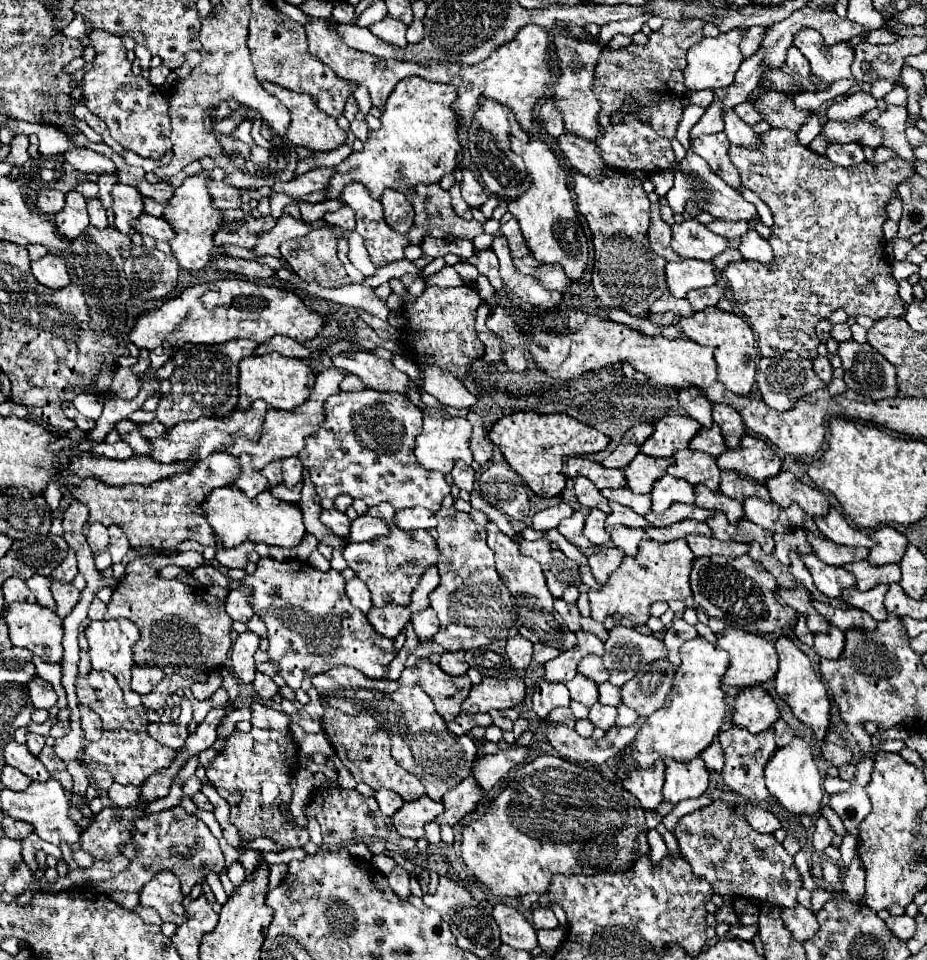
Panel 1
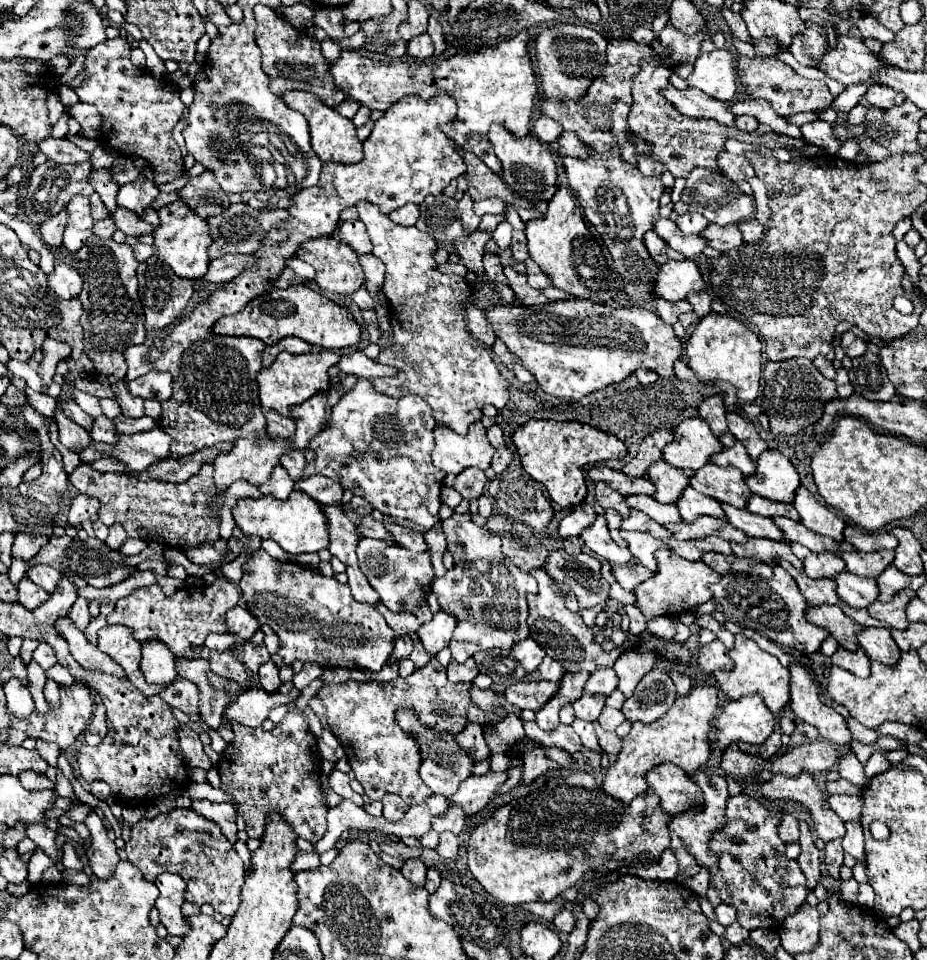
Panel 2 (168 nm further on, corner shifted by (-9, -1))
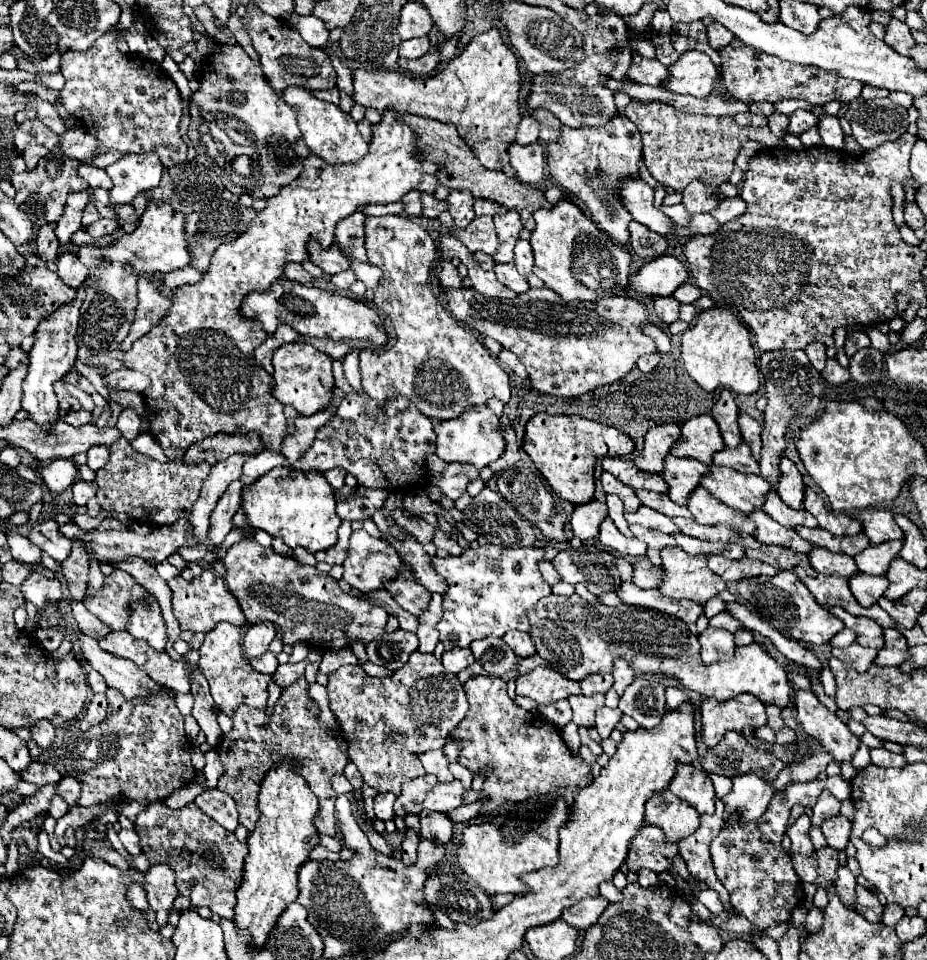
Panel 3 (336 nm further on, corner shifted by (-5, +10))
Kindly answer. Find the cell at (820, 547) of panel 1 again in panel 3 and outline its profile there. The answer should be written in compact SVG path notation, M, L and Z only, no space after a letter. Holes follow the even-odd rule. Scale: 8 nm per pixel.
M890 540L884 544L876 544L876 546L868 546L866 550L858 552L854 556L854 562L858 566L860 572L864 574L886 574L888 570L888 562L892 558L898 556L902 548L902 540Z

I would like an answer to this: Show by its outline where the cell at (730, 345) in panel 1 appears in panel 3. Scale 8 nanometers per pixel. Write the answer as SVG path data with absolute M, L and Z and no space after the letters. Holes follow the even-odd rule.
M710 308L698 314L694 326L682 334L682 360L690 378L708 392L728 388L738 394L754 394L760 388L760 372L750 332L726 308Z

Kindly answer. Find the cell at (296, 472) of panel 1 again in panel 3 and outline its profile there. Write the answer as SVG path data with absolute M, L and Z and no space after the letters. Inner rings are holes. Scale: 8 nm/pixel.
M388 108L382 112L382 120L378 124L372 124L370 150L360 162L328 164L322 158L316 158L316 154L310 154L304 160L300 178L282 186L280 192L268 200L268 206L258 212L258 216L252 220L252 226L240 238L230 244L218 246L204 278L192 286L176 288L174 304L168 310L168 316L164 316L162 322L156 324L146 336L136 340L134 346L124 354L124 364L128 368L146 372L152 378L152 384L144 392L144 400L148 404L150 433L164 448L168 460L182 458L188 446L218 432L257 432L265 449L272 452L282 450L282 444L288 436L282 404L276 402L276 398L272 398L270 394L272 376L254 362L254 350L264 342L268 334L258 322L240 316L242 300L250 292L268 290L268 286L282 276L284 264L304 262L308 258L306 242L310 238L316 238L324 248L328 248L328 244L334 242L334 230L342 218L350 216L366 204L398 202L406 192L414 190L420 184L424 174L436 174L440 166L420 156L420 150L416 150L416 140L416 132L410 126L404 126L402 120L398 120L398 112L394 108Z

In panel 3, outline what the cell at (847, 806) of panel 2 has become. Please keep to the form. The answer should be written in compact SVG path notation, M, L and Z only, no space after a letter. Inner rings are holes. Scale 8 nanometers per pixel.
M822 790L818 802L812 808L812 824L820 826L820 822L828 816L836 816L840 812L840 800L834 798L828 790Z

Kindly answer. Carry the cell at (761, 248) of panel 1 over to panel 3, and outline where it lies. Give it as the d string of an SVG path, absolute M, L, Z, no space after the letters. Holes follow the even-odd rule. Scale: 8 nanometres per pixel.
M734 196L734 198L726 198L726 202L722 202L716 210L712 210L712 216L718 218L720 224L726 224L734 218L738 218L740 214L744 214L746 210L746 204L740 196Z

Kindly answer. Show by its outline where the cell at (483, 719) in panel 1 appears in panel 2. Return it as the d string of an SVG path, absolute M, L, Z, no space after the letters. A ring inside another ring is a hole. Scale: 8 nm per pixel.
M510 713L498 725L484 727L484 737L492 753L506 753L518 739L524 739L524 727L522 721L514 713Z

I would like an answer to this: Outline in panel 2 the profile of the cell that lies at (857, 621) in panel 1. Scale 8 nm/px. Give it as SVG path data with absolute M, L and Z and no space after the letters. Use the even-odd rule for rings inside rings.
M866 627L860 635L858 635L860 647L868 653L870 659L880 661L884 665L896 665L896 661L900 659L900 649L896 645L896 641L892 641L892 635L888 629L876 629L876 627Z

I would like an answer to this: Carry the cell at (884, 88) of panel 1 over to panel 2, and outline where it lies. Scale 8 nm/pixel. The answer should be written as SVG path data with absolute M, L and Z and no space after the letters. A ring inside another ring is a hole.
M872 85L864 99L872 105L872 107L878 107L878 109L888 109L894 105L894 97L896 97L896 91L892 89L886 89L886 87L880 87L880 85Z

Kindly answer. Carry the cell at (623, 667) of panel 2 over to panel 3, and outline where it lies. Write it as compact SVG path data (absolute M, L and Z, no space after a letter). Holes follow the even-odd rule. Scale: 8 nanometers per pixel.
M616 658L614 660L614 668L612 668L612 676L614 676L614 686L612 688L622 696L626 686L634 680L632 664L626 658Z

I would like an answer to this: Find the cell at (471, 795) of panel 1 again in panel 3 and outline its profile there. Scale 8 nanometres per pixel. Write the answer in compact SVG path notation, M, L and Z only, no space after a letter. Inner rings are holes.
M422 810L420 818L420 834L422 838L438 838L440 842L448 842L452 836L452 820L444 812L430 812Z

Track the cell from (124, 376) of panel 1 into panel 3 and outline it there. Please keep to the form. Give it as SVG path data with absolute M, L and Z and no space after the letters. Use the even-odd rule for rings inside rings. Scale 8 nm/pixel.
M124 408L118 416L116 428L120 428L120 432L124 434L126 440L134 440L140 434L140 416L134 408Z

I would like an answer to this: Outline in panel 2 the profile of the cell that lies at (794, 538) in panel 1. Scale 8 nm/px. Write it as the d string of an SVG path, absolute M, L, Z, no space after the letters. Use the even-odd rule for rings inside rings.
M790 543L790 547L792 547L792 553L798 559L802 559L804 573L810 579L820 579L820 577L834 579L836 573L842 573L846 569L844 561L834 553L812 553L810 549L804 549L802 545L796 545L796 543Z

